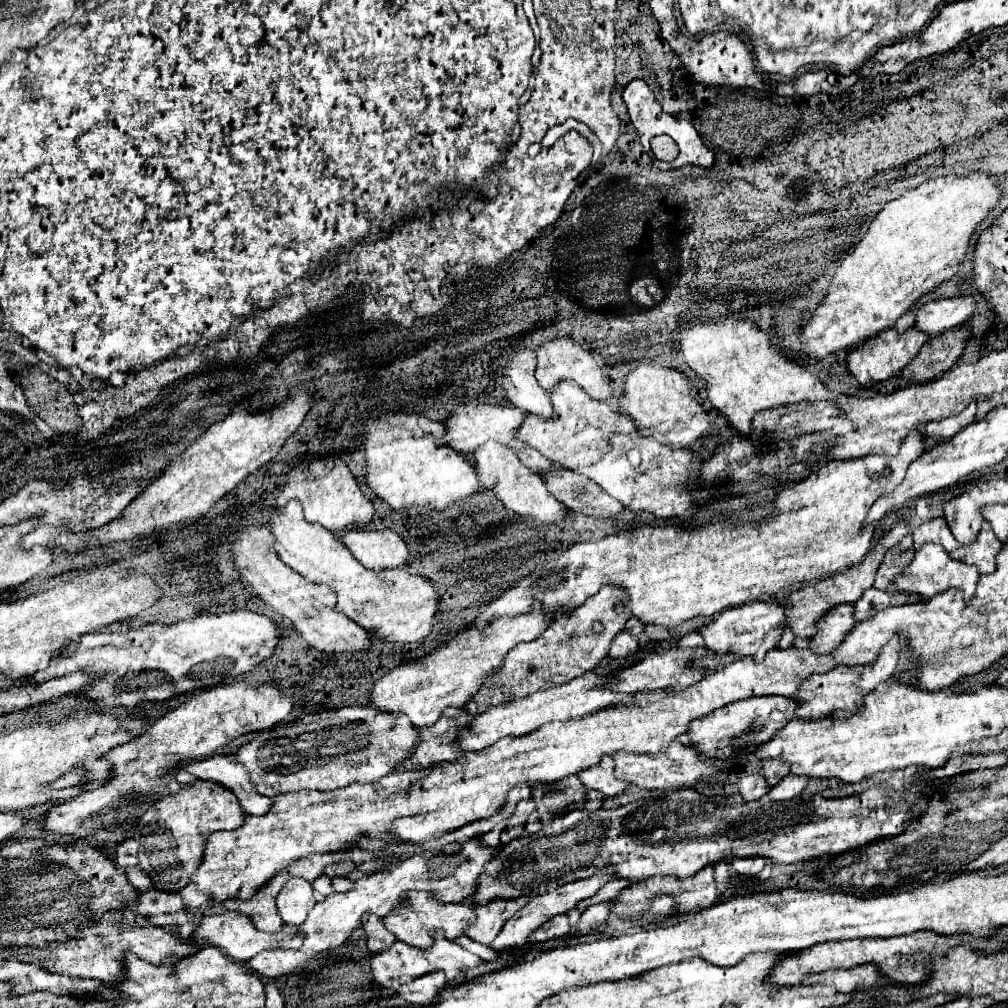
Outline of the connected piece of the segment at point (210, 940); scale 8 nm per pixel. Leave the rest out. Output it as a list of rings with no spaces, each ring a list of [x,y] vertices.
[[[227,912],[227,914],[217,914],[217,916],[203,916],[201,924],[195,928],[195,932],[189,936],[191,942],[197,946],[215,946],[227,956],[235,960],[249,960],[257,956],[263,950],[275,950],[275,948],[293,948],[297,950],[301,946],[301,934],[297,932],[295,926],[285,926],[281,932],[275,934],[265,934],[253,928],[253,922],[241,914],[241,912]]]

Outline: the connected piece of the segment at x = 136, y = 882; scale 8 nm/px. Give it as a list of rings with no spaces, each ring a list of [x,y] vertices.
[[[133,866],[133,868],[125,870],[125,874],[127,874],[129,882],[131,882],[135,888],[139,888],[139,890],[147,890],[147,888],[151,886],[151,880],[147,878],[147,874],[145,874],[139,866]]]

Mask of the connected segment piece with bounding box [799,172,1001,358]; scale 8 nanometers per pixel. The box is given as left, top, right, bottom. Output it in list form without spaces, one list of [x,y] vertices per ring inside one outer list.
[[[971,172],[965,176],[935,176],[923,182],[921,186],[901,194],[899,202],[893,200],[891,204],[887,204],[887,214],[891,216],[887,220],[871,220],[861,240],[835,268],[831,288],[825,294],[823,302],[815,308],[811,318],[803,320],[799,330],[799,340],[803,344],[801,350],[811,358],[825,358],[837,350],[859,346],[867,338],[877,336],[881,330],[891,328],[895,320],[901,318],[921,296],[925,296],[935,286],[957,274],[959,264],[965,260],[971,234],[993,208],[993,204],[1001,198],[1001,188],[997,186],[997,180],[999,178],[987,176],[983,172]]]

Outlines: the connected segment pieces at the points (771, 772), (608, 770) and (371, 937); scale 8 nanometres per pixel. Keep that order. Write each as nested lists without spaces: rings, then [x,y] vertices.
[[[765,764],[765,768],[763,768],[763,776],[767,778],[769,786],[775,786],[787,774],[789,774],[787,764]]]
[[[603,756],[601,762],[593,768],[587,768],[585,772],[579,772],[579,780],[587,786],[587,788],[595,788],[601,790],[605,796],[617,796],[625,790],[631,788],[629,782],[623,782],[619,778],[613,776],[613,758],[611,756]]]
[[[365,916],[365,932],[367,932],[367,946],[373,954],[383,952],[385,948],[389,948],[397,940],[393,936],[393,932],[389,932],[381,924],[379,916]]]

